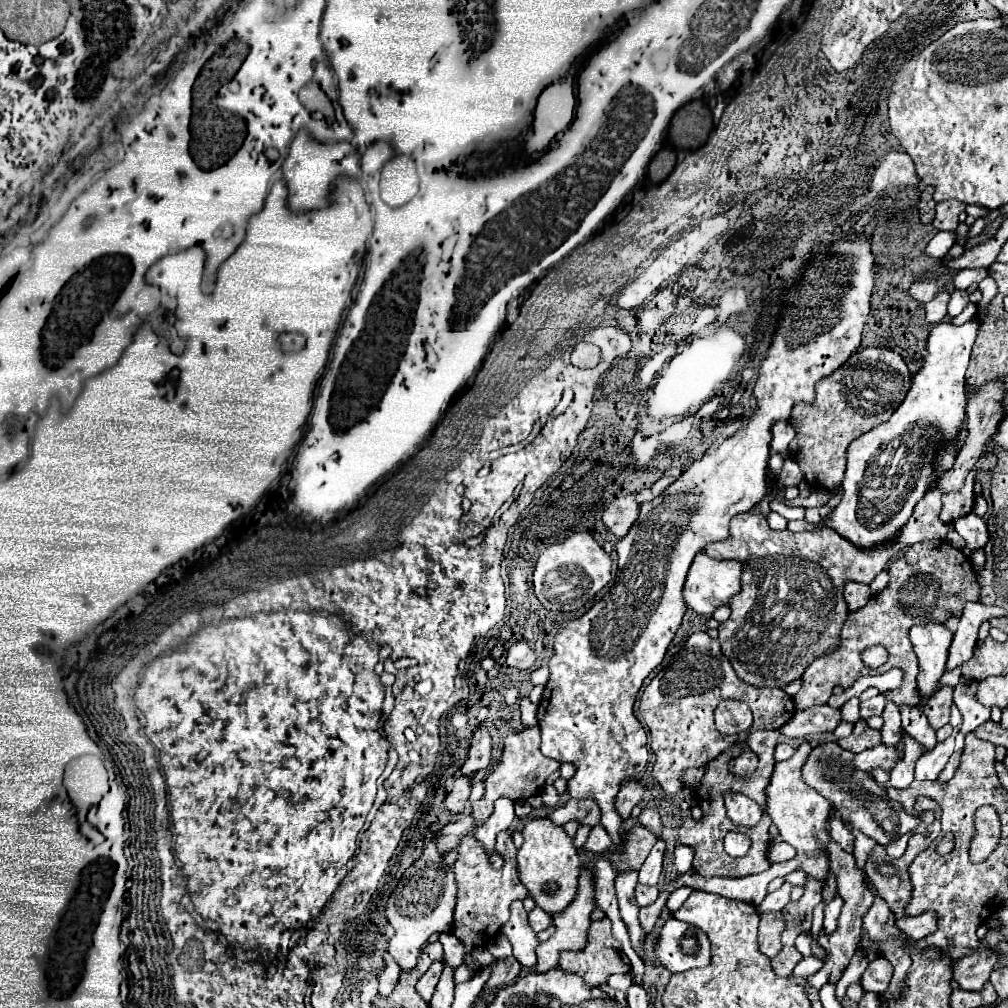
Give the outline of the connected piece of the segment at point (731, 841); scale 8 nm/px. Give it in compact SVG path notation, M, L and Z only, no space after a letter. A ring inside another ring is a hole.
M727 833L725 837L725 851L731 857L745 857L745 853L749 853L749 837L745 837L745 833Z

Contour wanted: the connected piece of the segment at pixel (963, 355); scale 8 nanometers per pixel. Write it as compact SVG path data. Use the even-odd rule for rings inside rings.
M971 319L963 325L953 323L937 323L933 325L927 337L927 351L925 365L917 375L913 375L911 389L905 401L897 407L887 423L871 429L857 437L847 449L847 471L843 479L843 499L825 519L827 527L835 529L839 535L849 539L859 547L875 547L883 541L891 541L897 531L909 521L915 503L929 491L933 483L935 467L937 467L937 453L941 445L951 443L961 429L965 427L965 371L969 365L969 353L977 337L977 323Z

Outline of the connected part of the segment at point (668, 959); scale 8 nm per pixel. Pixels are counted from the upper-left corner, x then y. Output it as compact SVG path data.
M669 919L659 935L657 959L671 971L681 973L695 967L707 967L711 961L709 939L695 925Z

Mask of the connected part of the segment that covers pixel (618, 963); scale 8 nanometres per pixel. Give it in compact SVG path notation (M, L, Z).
M605 917L593 921L587 933L587 945L581 951L561 951L559 967L581 975L589 985L603 985L613 973L627 973L631 963L621 943L611 935L611 921Z

